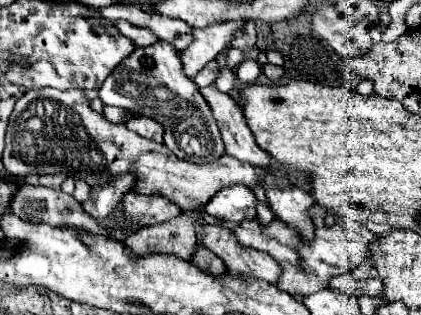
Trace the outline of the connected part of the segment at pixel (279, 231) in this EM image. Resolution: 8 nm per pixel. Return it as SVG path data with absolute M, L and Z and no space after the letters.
M313 205L309 209L309 213L311 213L313 223L315 223L315 241L311 245L303 243L299 233L293 231L291 227L287 227L279 219L275 219L271 225L265 227L265 233L275 237L277 241L281 241L283 245L295 247L299 257L301 257L301 265L289 265L289 263L281 265L283 273L281 273L281 279L279 279L277 287L287 291L287 293L291 293L291 295L309 295L309 293L315 293L319 289L325 289L325 281L329 277L351 273L353 269L363 265L365 261L373 263L373 257L369 257L369 245L371 245L371 241L377 239L377 235L373 235L365 225L349 221L349 223L339 223L339 225L333 225L333 227L325 227L325 221L323 221L325 211L319 205Z

